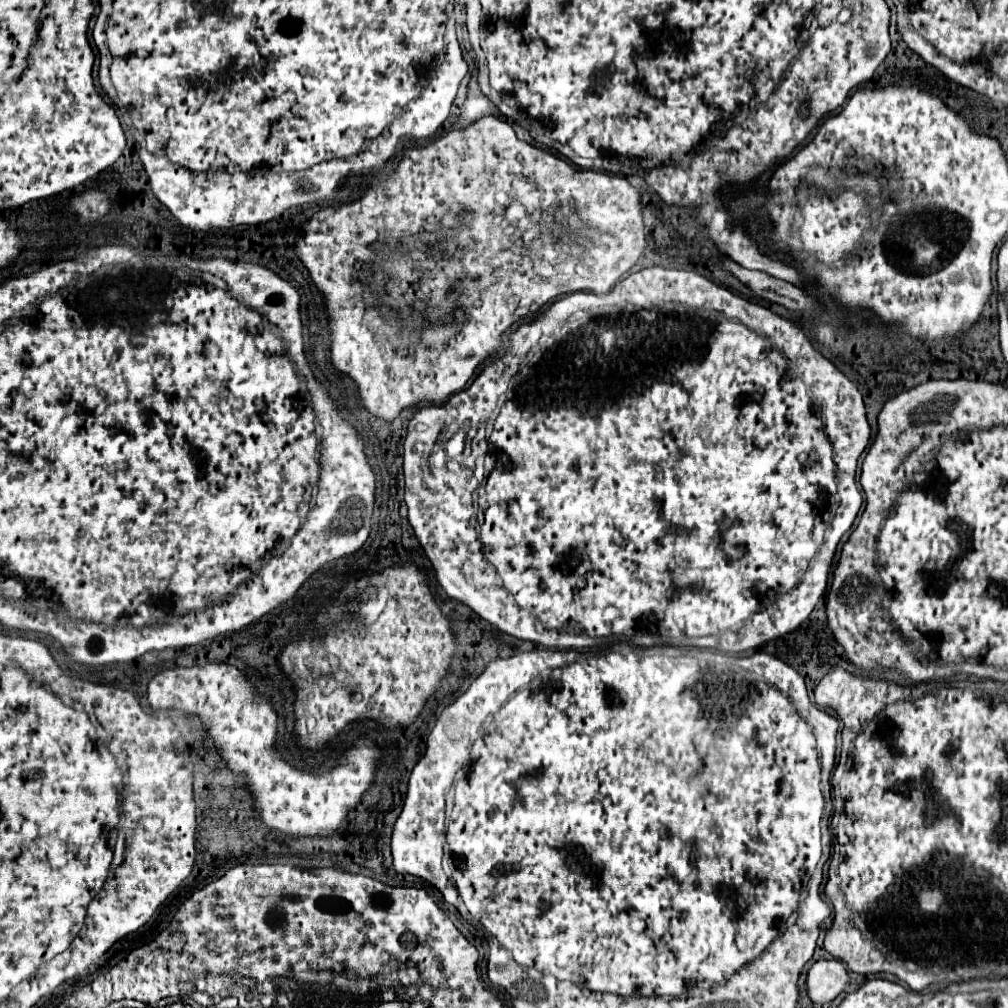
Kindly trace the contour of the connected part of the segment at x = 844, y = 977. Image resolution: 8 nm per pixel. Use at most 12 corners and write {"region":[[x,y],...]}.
{"region":[[816,961],[806,979],[814,1003],[834,1001],[848,985],[842,961]]}

